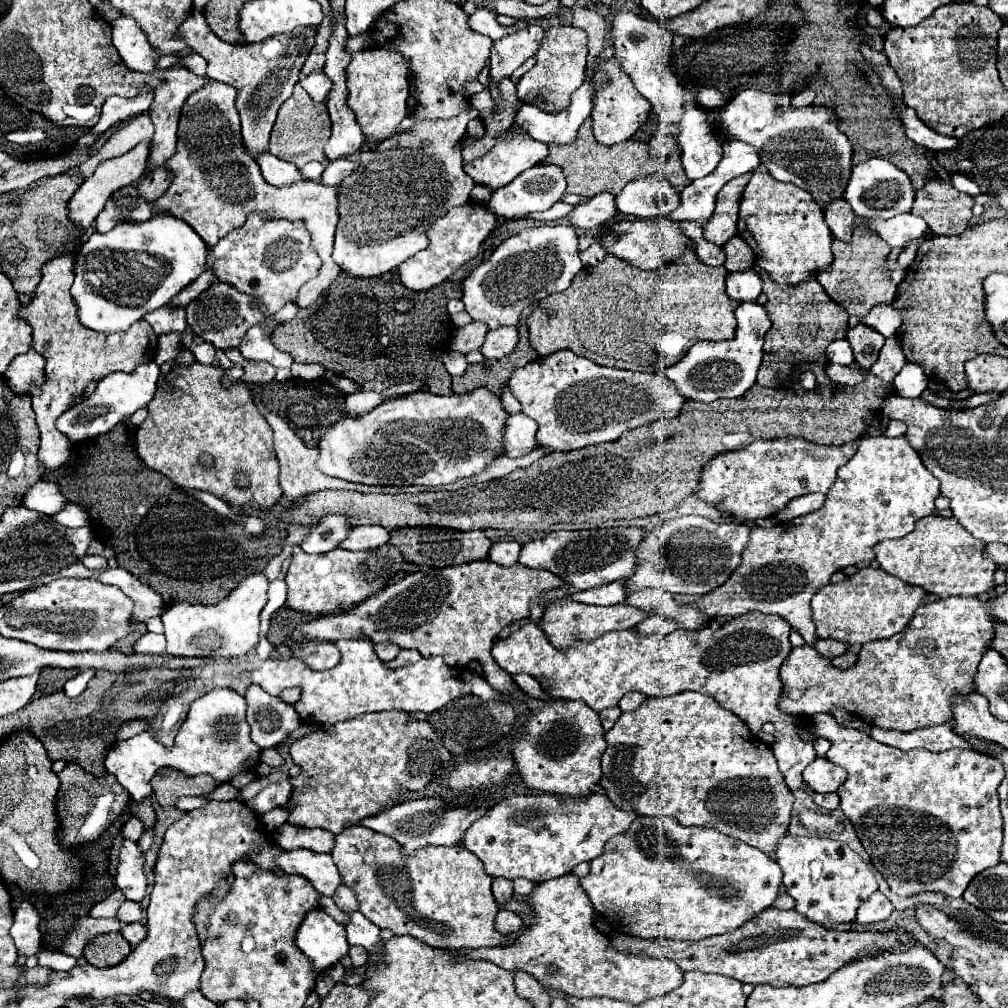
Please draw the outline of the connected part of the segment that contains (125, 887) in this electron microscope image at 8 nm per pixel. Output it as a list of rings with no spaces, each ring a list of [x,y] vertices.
[[[124,839],[118,867],[116,867],[116,885],[122,889],[126,899],[142,901],[146,893],[146,875],[144,875],[144,853],[136,841]]]

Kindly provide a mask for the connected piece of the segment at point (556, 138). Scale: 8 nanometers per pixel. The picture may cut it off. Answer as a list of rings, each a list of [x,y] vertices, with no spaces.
[[[586,81],[574,93],[568,111],[562,111],[558,115],[546,115],[544,111],[538,111],[530,105],[522,105],[512,123],[512,133],[528,133],[534,141],[544,141],[546,145],[572,143],[576,139],[578,127],[584,123],[586,117],[590,117],[592,99],[594,87],[590,87],[590,81]]]

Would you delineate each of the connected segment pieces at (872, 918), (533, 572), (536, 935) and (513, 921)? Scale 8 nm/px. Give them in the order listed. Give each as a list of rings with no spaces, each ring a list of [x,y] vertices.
[[[880,891],[872,893],[860,907],[858,907],[858,917],[856,921],[862,925],[868,923],[876,923],[876,921],[884,921],[890,917],[890,913],[894,911],[894,905],[890,903],[888,897],[884,897]]]
[[[490,559],[472,561],[472,563],[464,563],[464,565],[452,565],[452,567],[444,567],[444,569],[420,569],[416,573],[408,573],[404,579],[386,587],[378,595],[370,597],[366,603],[360,603],[358,607],[354,607],[354,611],[348,611],[344,615],[318,617],[310,623],[300,625],[294,631],[294,635],[306,635],[306,637],[318,639],[318,641],[338,641],[338,639],[358,639],[358,637],[370,639],[372,643],[388,641],[388,643],[398,645],[400,649],[416,649],[416,651],[420,651],[422,657],[440,655],[448,665],[454,665],[454,667],[468,665],[470,661],[480,661],[484,677],[488,679],[488,683],[494,689],[513,695],[516,699],[525,702],[531,710],[536,710],[543,706],[544,701],[524,694],[514,683],[514,679],[496,665],[496,661],[490,655],[490,649],[492,649],[498,633],[504,627],[530,617],[530,603],[534,599],[538,599],[538,595],[542,595],[544,591],[548,593],[552,589],[564,587],[564,585],[566,583],[560,577],[552,575],[550,571],[522,567],[520,563],[502,567],[498,563],[492,563]]]
[[[574,873],[542,881],[536,885],[534,893],[528,897],[528,903],[534,909],[534,919],[528,929],[518,935],[518,939],[512,945],[506,947],[494,947],[494,949],[475,949],[458,957],[462,959],[483,959],[496,963],[502,969],[508,971],[526,971],[534,975],[546,989],[562,991],[574,997],[610,997],[616,1001],[624,1001],[630,1005],[640,1005],[646,999],[664,995],[668,991],[674,991],[682,985],[682,971],[676,963],[670,963],[666,959],[650,959],[648,955],[626,955],[618,953],[608,945],[608,937],[600,933],[594,927],[594,907],[588,899],[588,895],[582,891],[578,877]]]
[[[500,909],[496,919],[494,919],[494,927],[496,931],[504,933],[504,935],[510,935],[510,933],[518,933],[520,927],[522,927],[522,919],[512,913],[512,911],[506,911],[506,909]]]

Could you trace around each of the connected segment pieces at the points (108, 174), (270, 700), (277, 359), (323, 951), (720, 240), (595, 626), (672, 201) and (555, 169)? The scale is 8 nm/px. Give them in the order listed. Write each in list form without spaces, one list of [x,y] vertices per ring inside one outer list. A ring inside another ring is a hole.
[[[150,141],[140,143],[138,147],[134,147],[134,151],[128,151],[128,153],[122,155],[122,157],[114,157],[114,159],[102,161],[102,163],[96,167],[94,175],[92,175],[90,179],[86,179],[86,181],[78,187],[78,191],[72,195],[72,199],[70,199],[70,203],[68,203],[68,217],[70,217],[70,221],[82,231],[82,237],[88,237],[88,235],[90,235],[94,219],[98,217],[98,213],[102,211],[106,199],[108,199],[114,191],[118,191],[118,189],[124,187],[124,185],[136,183],[140,177],[144,177],[144,173],[146,173],[146,151],[150,151]]]
[[[252,683],[244,695],[248,709],[246,721],[252,727],[252,741],[260,749],[276,747],[290,735],[294,729],[300,727],[300,717],[294,705],[284,703],[280,697],[268,695],[260,685]]]
[[[272,323],[268,327],[268,331],[262,325],[252,327],[246,333],[242,345],[238,347],[240,353],[242,353],[242,357],[248,359],[248,361],[266,361],[266,363],[274,365],[276,369],[290,369],[292,363],[294,363],[294,359],[288,353],[282,353],[280,349],[276,349],[272,345],[272,341],[270,341],[270,335],[272,335],[272,331],[276,327],[278,327],[278,323]]]
[[[312,909],[306,913],[298,933],[294,935],[294,941],[296,947],[312,961],[312,967],[318,975],[348,955],[344,927],[334,923],[334,919],[322,909]]]
[[[752,173],[742,175],[740,179],[732,179],[722,187],[718,193],[716,209],[708,223],[704,225],[704,239],[722,247],[730,237],[736,235],[736,223],[738,223],[738,205],[742,199],[742,191],[748,185]]]
[[[556,599],[554,603],[544,605],[542,631],[556,649],[570,649],[570,645],[576,641],[594,641],[594,639],[602,637],[604,633],[610,633],[610,631],[632,629],[646,617],[648,615],[644,611],[640,611],[632,605],[626,605],[626,603],[612,605],[612,607],[600,607],[600,605],[576,603],[572,599]]]
[[[652,173],[644,179],[630,181],[616,197],[616,207],[632,217],[666,217],[680,205],[680,193],[672,189],[662,173]]]
[[[534,165],[526,173],[520,173],[512,183],[506,187],[498,187],[492,193],[492,199],[486,203],[486,209],[499,218],[517,219],[534,212],[550,209],[556,201],[566,195],[566,177],[558,165]]]

